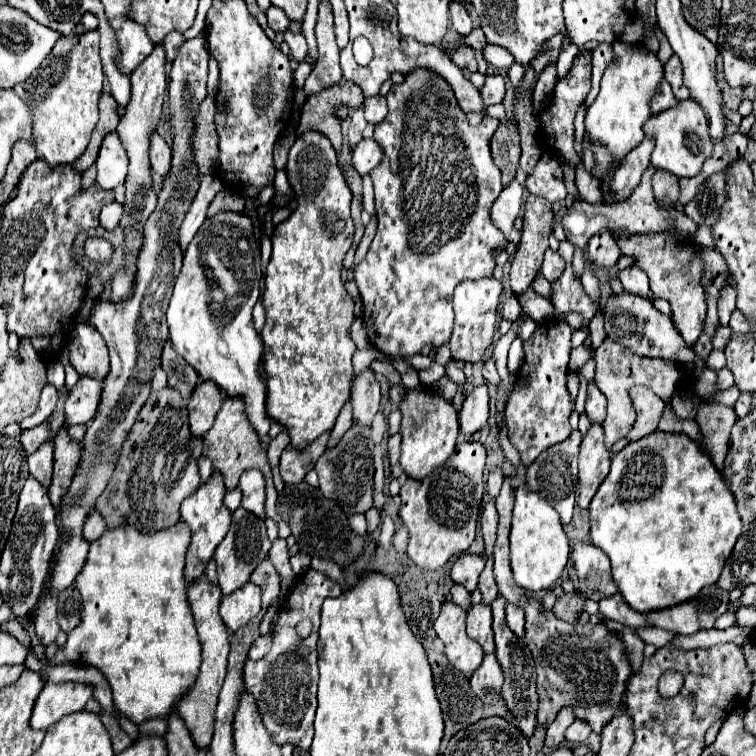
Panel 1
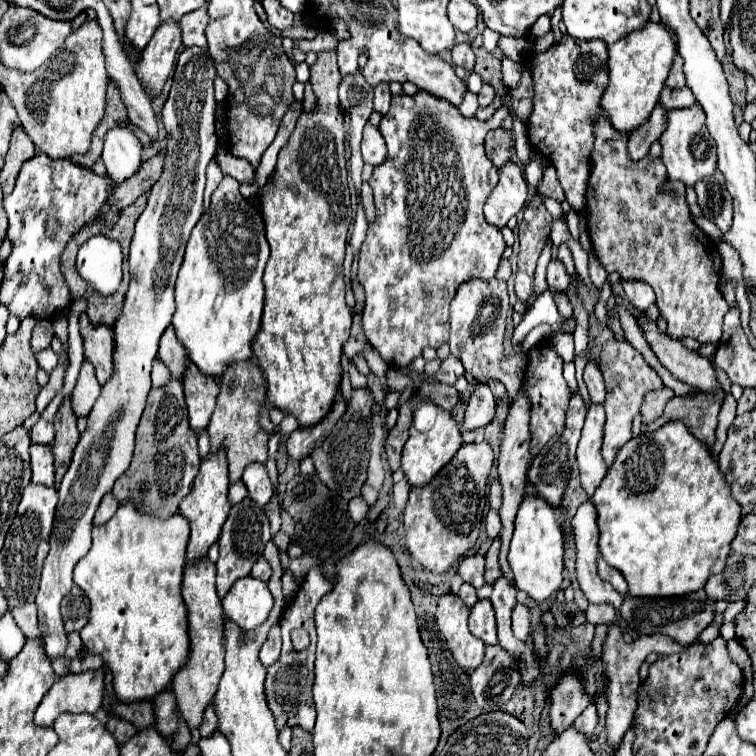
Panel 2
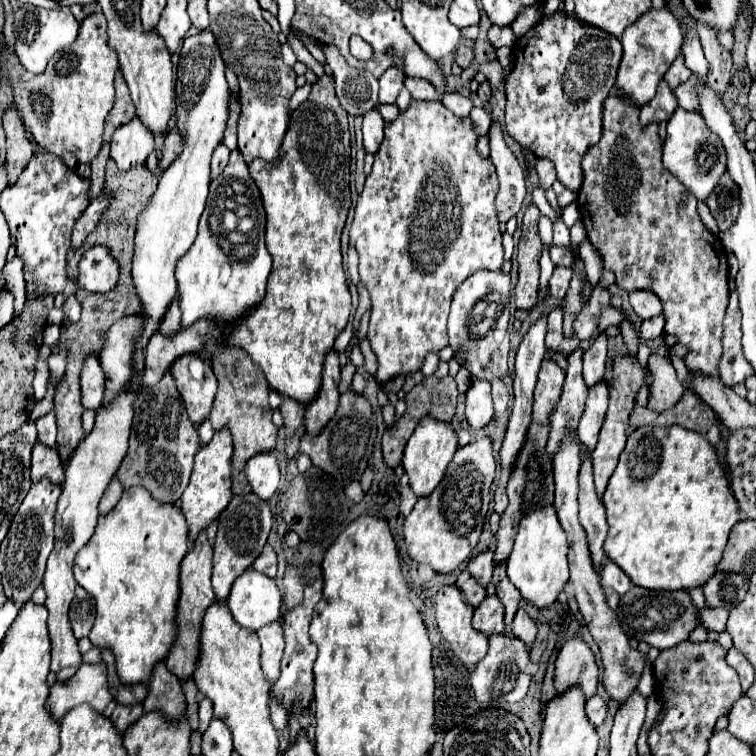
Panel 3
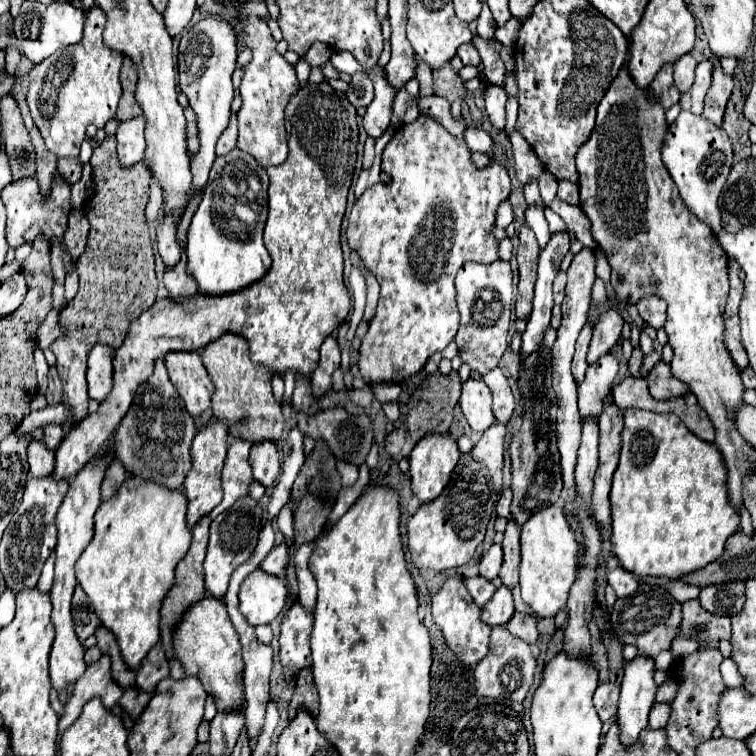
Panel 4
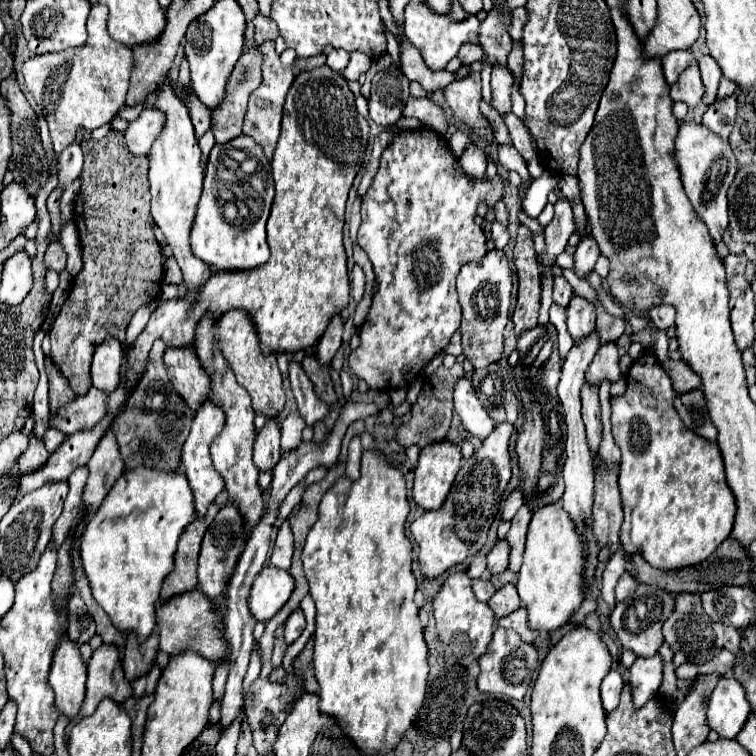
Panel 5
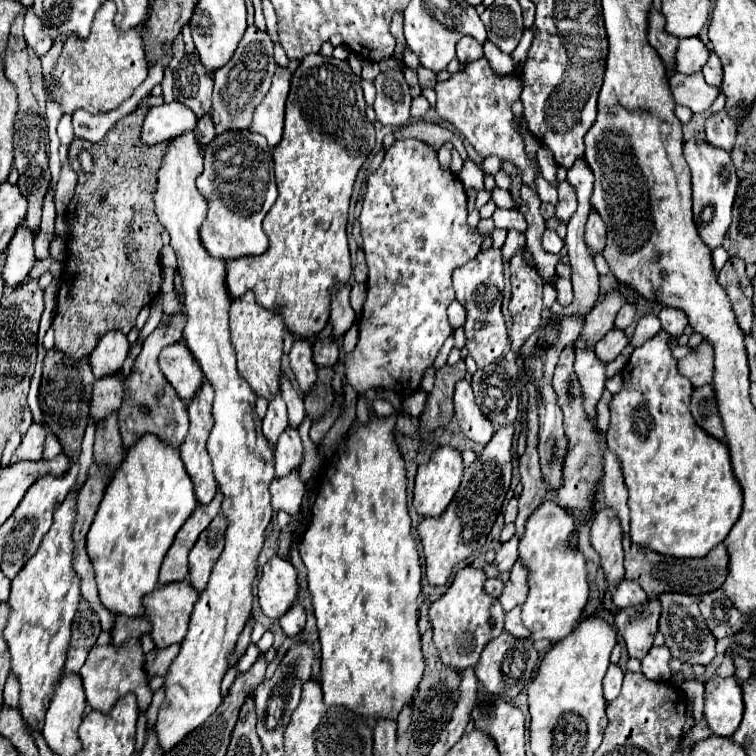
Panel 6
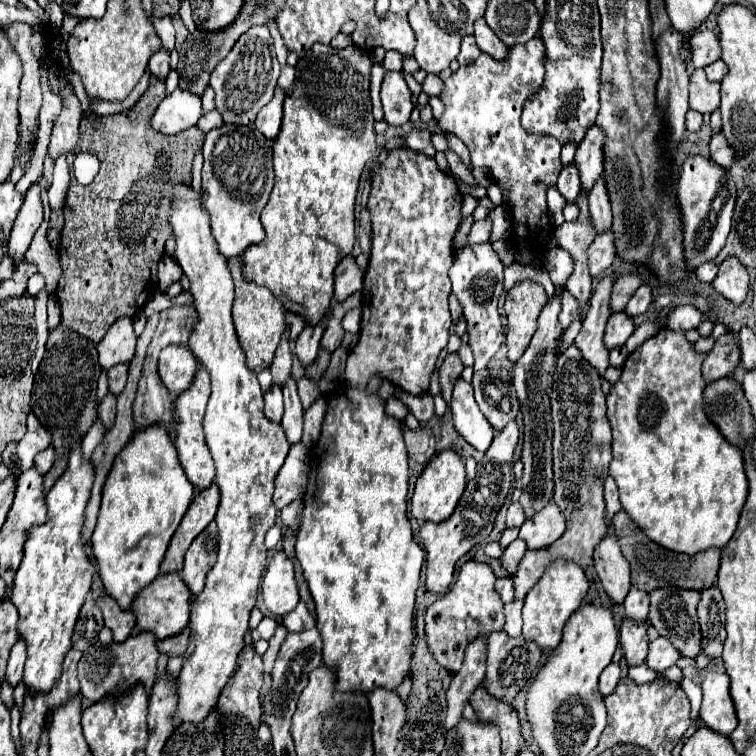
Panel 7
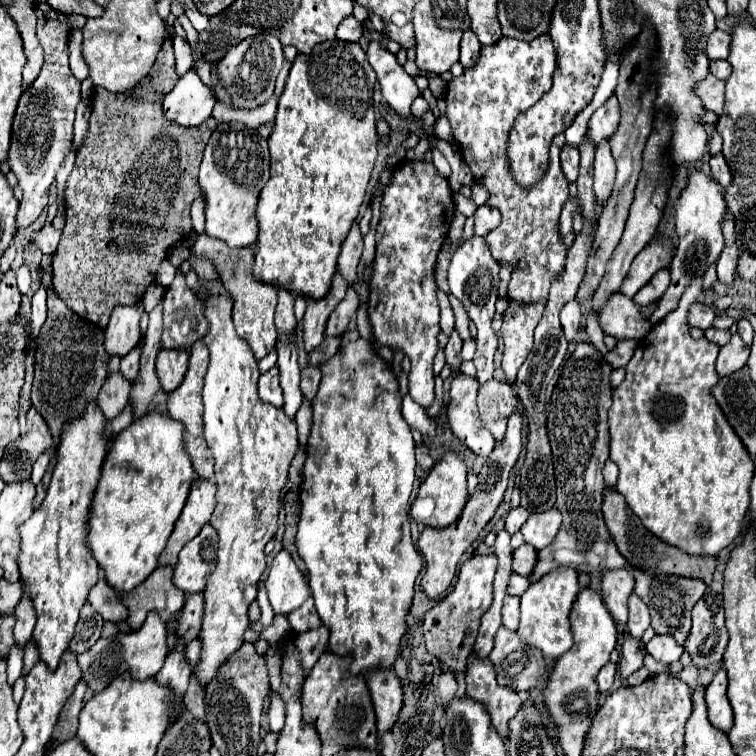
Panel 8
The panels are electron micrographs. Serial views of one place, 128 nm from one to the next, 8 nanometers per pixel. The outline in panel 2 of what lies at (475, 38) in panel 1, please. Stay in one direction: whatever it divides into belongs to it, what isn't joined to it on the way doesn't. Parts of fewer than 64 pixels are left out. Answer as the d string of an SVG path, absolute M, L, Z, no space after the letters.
M486 28L486 30L484 30L484 34L482 34L482 40L484 40L484 48L486 48L488 52L494 52L494 50L496 50L496 46L498 46L500 34L498 34L498 32L492 32L490 28Z

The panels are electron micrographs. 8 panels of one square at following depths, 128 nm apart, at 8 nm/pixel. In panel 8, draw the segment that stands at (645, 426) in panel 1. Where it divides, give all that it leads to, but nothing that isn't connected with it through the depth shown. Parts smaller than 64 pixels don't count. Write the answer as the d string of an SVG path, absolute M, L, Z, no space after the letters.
M732 334L732 340L720 348L718 360L716 360L716 372L720 376L728 376L732 372L738 372L746 366L746 360L750 356L750 348L744 344L740 334Z

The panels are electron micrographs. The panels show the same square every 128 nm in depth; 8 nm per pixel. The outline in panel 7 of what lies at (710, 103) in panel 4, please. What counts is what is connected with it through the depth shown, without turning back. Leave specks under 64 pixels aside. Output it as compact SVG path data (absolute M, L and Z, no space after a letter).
M712 134L710 140L710 160L716 162L718 166L722 166L724 170L730 170L734 164L734 152L732 148L728 148L728 142L724 140L724 134Z

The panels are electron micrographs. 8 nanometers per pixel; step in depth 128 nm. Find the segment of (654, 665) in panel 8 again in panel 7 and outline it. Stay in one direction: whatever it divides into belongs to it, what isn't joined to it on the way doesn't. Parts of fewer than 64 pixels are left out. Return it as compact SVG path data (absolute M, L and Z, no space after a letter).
M686 677L683 678L680 685L690 700L691 704L690 717L692 718L692 720L696 720L699 715L702 703L701 686L694 683L692 680Z

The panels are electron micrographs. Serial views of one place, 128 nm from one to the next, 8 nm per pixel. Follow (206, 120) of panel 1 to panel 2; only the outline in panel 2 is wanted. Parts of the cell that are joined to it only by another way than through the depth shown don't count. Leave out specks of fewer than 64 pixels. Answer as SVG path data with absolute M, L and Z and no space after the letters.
M218 146L216 150L216 160L220 162L220 168L224 174L230 174L232 178L236 178L238 182L244 184L252 184L256 180L256 170L248 160L236 158L230 152L226 152L222 146Z

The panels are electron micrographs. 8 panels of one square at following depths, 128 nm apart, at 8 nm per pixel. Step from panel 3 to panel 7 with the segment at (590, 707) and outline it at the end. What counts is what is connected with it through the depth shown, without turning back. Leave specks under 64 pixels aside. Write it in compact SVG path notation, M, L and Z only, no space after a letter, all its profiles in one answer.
M608 664L606 668L604 668L604 672L600 674L600 694L602 696L608 696L610 692L614 692L614 688L616 688L616 684L620 682L620 668L618 668L618 664Z

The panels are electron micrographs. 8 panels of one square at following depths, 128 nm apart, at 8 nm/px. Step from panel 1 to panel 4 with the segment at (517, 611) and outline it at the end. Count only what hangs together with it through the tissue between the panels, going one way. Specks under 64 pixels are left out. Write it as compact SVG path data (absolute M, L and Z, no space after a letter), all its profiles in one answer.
M516 612L508 624L506 624L508 632L522 638L528 644L534 644L538 640L538 628L536 628L536 618L532 614L524 614L524 612Z

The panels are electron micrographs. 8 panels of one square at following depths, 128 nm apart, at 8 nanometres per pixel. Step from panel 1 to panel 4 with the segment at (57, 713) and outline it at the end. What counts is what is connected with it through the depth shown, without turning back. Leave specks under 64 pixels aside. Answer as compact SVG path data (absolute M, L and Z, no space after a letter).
M104 654L98 662L90 664L84 672L84 676L76 682L76 688L72 692L72 696L66 702L66 710L64 716L58 722L58 736L56 738L56 746L59 748L62 734L68 730L70 724L74 724L78 720L78 716L82 714L82 708L88 700L92 700L94 696L100 696L104 700L104 706L108 708L110 702L110 686L120 686L110 672L110 656Z

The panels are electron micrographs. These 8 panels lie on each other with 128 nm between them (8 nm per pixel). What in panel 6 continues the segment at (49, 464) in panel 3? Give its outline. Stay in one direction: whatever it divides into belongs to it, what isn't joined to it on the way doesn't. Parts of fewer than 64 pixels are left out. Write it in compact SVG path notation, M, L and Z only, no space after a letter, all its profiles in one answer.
M32 424L30 430L22 436L20 446L12 454L12 464L18 460L40 460L42 458L42 448L46 440L46 428L42 424Z

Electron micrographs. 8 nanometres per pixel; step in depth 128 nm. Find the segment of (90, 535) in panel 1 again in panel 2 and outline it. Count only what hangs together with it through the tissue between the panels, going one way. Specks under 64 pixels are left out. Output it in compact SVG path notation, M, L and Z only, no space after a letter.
M108 492L108 494L102 498L102 502L100 502L98 510L96 510L94 524L104 524L104 522L108 522L108 520L114 516L116 508L118 508L118 500L116 500L116 496L114 496L112 492Z

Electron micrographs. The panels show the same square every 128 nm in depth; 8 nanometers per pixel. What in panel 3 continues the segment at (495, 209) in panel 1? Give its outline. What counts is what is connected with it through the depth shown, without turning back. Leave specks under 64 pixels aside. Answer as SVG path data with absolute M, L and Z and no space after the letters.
M498 120L492 122L488 130L488 138L490 138L490 160L496 166L496 174L500 182L500 190L496 198L498 220L508 222L512 216L518 214L522 200L526 196L526 176L520 160L506 146L502 136L502 124Z

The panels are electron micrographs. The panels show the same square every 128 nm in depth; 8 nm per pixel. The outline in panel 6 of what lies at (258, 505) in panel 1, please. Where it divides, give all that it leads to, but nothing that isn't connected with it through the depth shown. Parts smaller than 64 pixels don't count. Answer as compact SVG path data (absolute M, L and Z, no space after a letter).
M274 396L268 404L264 422L262 422L262 430L268 436L270 444L274 444L280 436L280 432L288 426L288 414L286 414L286 402L282 400L282 396Z

